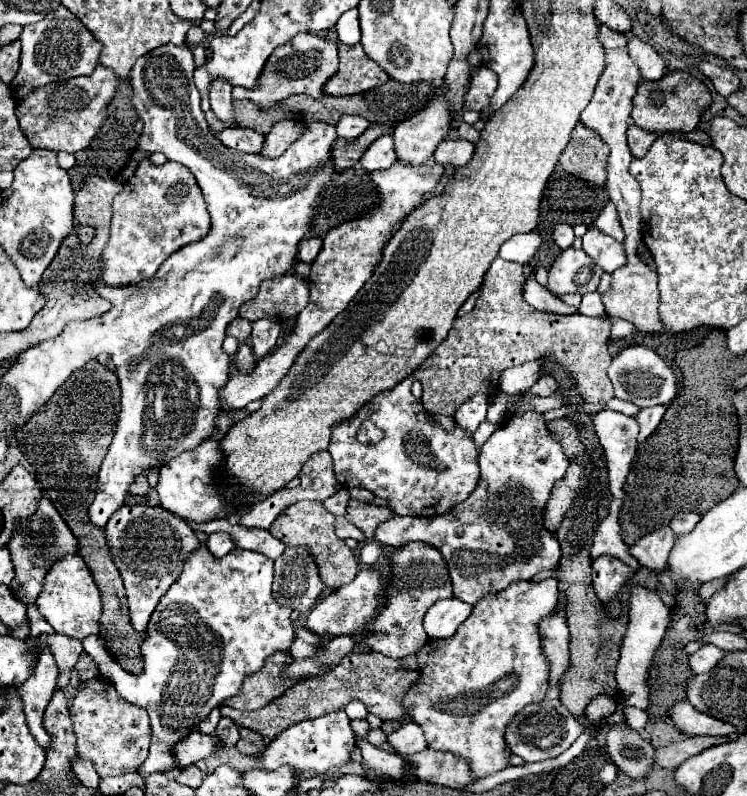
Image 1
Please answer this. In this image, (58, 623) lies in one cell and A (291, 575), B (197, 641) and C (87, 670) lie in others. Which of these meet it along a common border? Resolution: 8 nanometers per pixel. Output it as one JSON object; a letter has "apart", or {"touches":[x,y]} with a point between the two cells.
{"A":"apart","B":{"touches":[90,635]},"C":"apart"}

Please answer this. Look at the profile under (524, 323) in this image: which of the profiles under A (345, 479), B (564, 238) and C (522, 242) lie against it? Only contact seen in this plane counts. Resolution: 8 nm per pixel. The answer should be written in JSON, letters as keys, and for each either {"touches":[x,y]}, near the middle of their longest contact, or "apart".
{"A":{"touches":[423,406]},"B":"apart","C":{"touches":[509,261]}}

